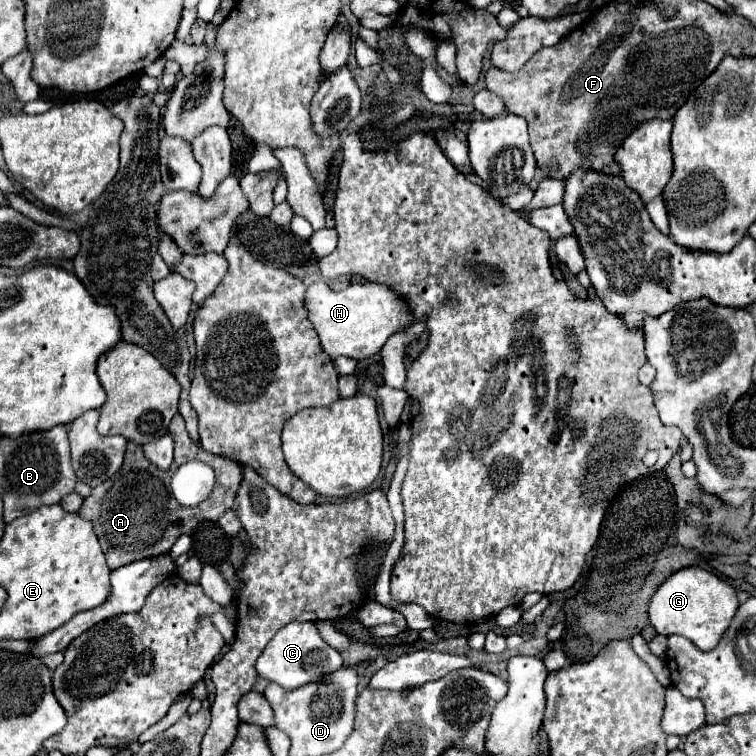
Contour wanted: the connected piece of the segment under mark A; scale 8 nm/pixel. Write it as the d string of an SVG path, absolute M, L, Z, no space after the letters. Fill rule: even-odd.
M181 415L173 417L169 431L175 439L175 459L167 471L161 471L155 465L151 465L145 459L145 455L139 451L137 443L127 443L125 463L121 471L117 471L117 475L113 475L113 479L107 479L101 487L95 487L91 495L83 501L81 509L77 511L83 519L93 523L101 549L105 553L107 565L111 569L119 569L127 563L133 563L145 557L169 553L173 543L181 535L191 533L201 521L217 521L225 511L233 507L237 487L241 485L241 465L227 457L211 455L203 451L201 445L189 437ZM193 459L199 459L211 465L217 475L217 483L207 501L199 503L197 507L183 507L177 503L177 499L173 499L169 483L173 473L179 469L179 465Z

